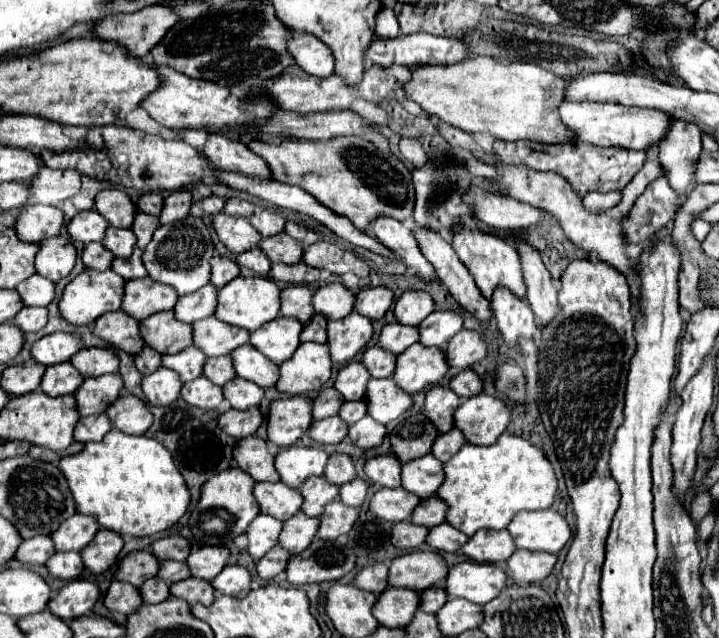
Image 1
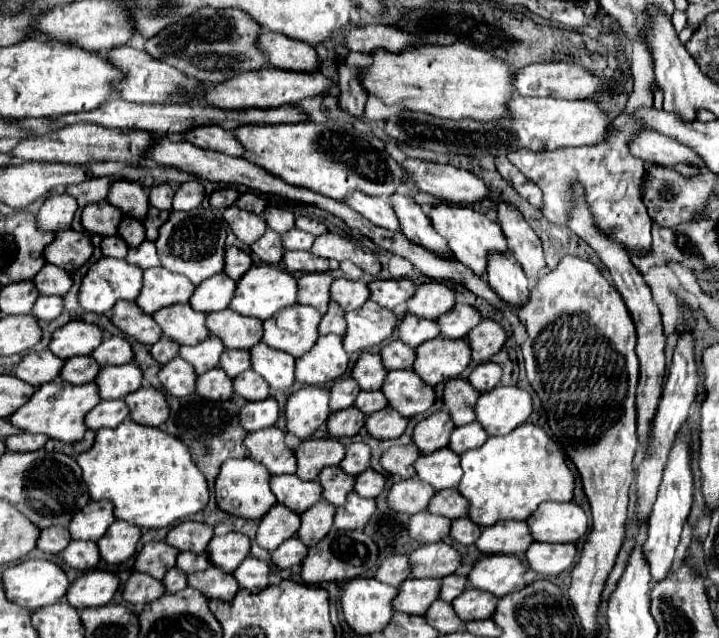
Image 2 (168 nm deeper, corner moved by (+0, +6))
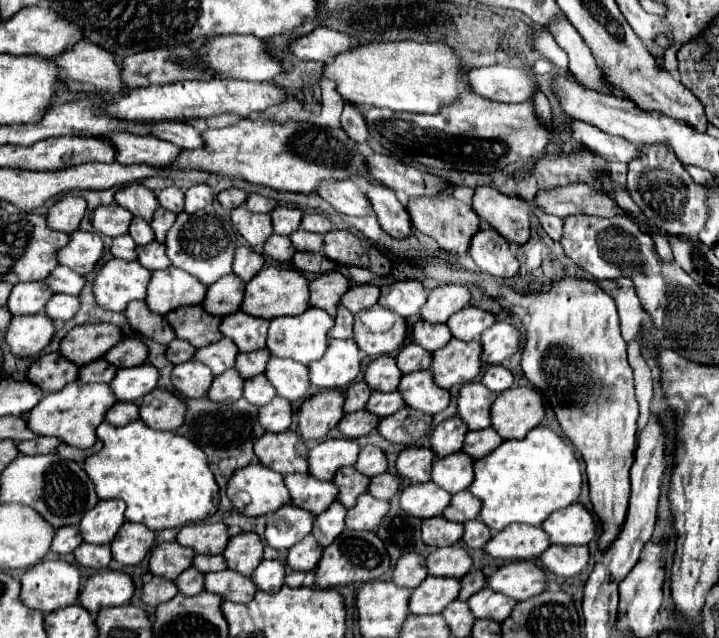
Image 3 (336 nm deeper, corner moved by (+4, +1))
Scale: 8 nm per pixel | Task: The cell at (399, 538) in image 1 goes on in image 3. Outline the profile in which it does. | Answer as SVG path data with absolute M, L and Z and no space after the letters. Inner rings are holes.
M430 517L422 523L422 539L430 547L448 547L462 539L464 525L444 517Z

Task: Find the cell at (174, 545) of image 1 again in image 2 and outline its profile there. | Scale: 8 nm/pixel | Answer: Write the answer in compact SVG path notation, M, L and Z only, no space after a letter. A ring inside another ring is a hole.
M180 522L174 528L170 528L170 532L166 534L166 544L170 544L172 548L184 552L194 552L194 554L202 554L212 538L214 530L208 524L200 524L200 522Z

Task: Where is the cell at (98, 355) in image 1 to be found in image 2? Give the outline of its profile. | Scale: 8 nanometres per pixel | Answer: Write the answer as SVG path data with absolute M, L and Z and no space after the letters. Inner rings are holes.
M112 336L104 340L92 354L90 354L100 366L114 366L114 364L126 364L132 362L132 348L122 336Z

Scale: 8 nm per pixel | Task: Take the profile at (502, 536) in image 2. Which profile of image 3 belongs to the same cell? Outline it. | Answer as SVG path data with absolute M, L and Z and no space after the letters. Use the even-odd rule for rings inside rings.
M508 525L486 543L484 551L500 559L538 559L548 547L550 541L542 527Z

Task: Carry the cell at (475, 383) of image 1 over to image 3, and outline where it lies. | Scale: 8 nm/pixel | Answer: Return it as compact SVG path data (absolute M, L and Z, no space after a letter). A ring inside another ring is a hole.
M492 365L492 367L486 369L486 373L482 377L482 383L486 387L490 387L494 393L502 393L502 391L506 391L506 389L512 387L514 375L512 375L510 369L506 369L502 365Z

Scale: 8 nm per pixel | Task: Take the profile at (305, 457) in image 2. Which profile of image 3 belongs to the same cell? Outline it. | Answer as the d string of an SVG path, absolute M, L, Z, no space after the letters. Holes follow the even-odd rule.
M326 439L308 453L310 473L322 481L332 481L340 467L356 463L360 449L362 447L350 439Z

